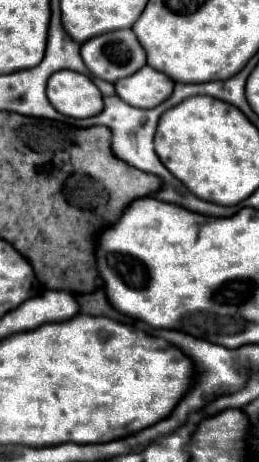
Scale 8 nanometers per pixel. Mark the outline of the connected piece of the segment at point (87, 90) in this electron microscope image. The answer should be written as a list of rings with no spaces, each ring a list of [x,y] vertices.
[[[59,71],[49,77],[47,99],[65,117],[85,119],[103,111],[103,95],[95,83],[77,71]]]

